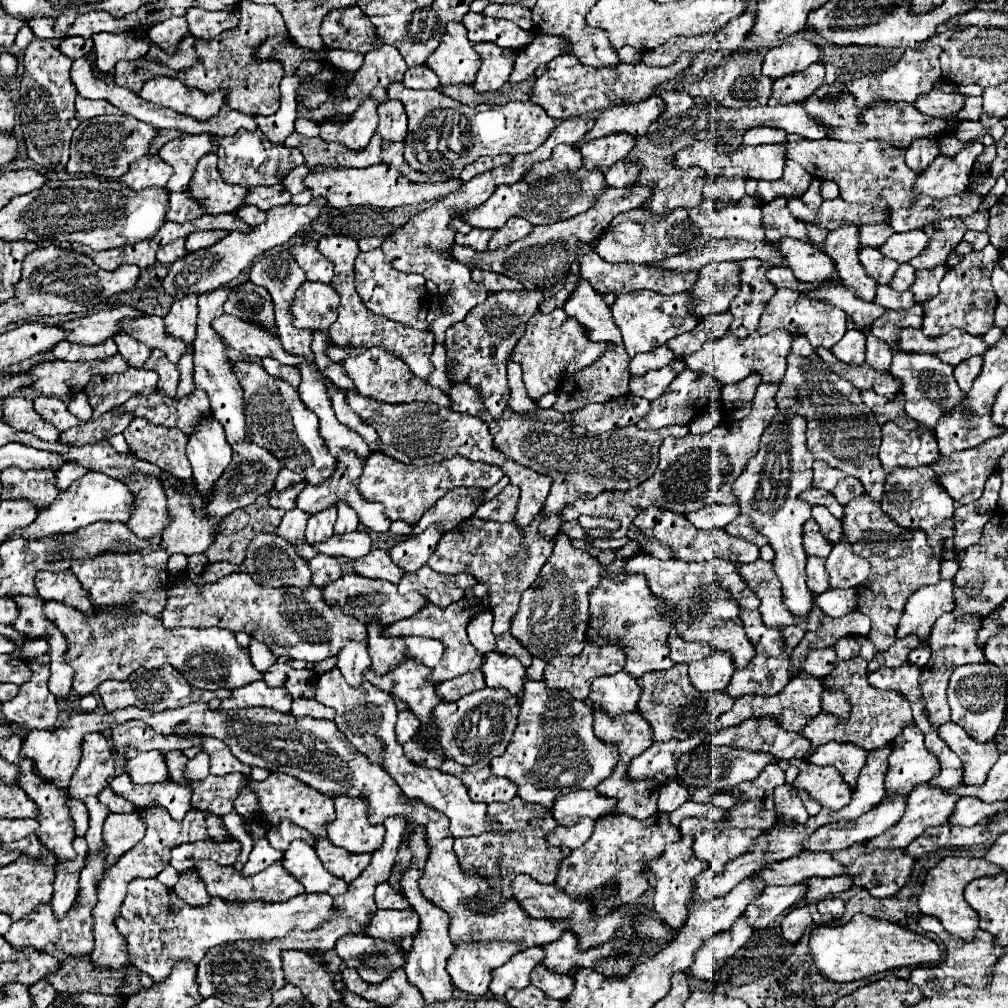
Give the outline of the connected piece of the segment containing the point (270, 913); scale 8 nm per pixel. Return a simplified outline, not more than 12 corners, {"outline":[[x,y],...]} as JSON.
{"outline":[[131,880],[117,918],[133,966],[163,980],[223,942],[315,930],[329,894],[189,906]]}

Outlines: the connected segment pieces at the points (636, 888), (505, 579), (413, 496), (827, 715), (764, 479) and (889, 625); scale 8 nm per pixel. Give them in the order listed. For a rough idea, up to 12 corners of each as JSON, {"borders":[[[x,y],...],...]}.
{"borders":[[[667,812],[603,816],[555,884],[597,896],[595,914],[633,904],[649,888],[649,860],[681,838]],[[471,516],[427,562],[489,588],[497,650],[529,668],[509,620],[553,552],[525,528]],[[371,454],[357,480],[411,526],[451,488],[491,488],[501,468],[453,456],[423,468]],[[861,656],[821,680],[847,696],[849,720],[819,712],[811,750],[831,740],[883,748],[913,724],[911,702],[869,686]],[[777,410],[733,484],[775,550],[785,606],[805,616],[803,526],[815,462],[805,418]],[[867,494],[843,532],[871,562],[857,610],[879,652],[897,640],[907,598],[937,584],[925,532],[893,524]]]}

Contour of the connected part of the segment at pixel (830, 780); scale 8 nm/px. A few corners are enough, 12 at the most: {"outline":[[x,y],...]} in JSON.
{"outline":[[805,758],[793,786],[807,790],[821,806],[839,810],[853,788],[833,766],[815,766]]}

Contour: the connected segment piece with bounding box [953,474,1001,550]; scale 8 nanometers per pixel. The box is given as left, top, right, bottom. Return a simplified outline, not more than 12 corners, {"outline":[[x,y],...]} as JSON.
{"outline":[[989,476],[981,500],[953,516],[955,550],[979,542],[997,512],[1001,478]]}

